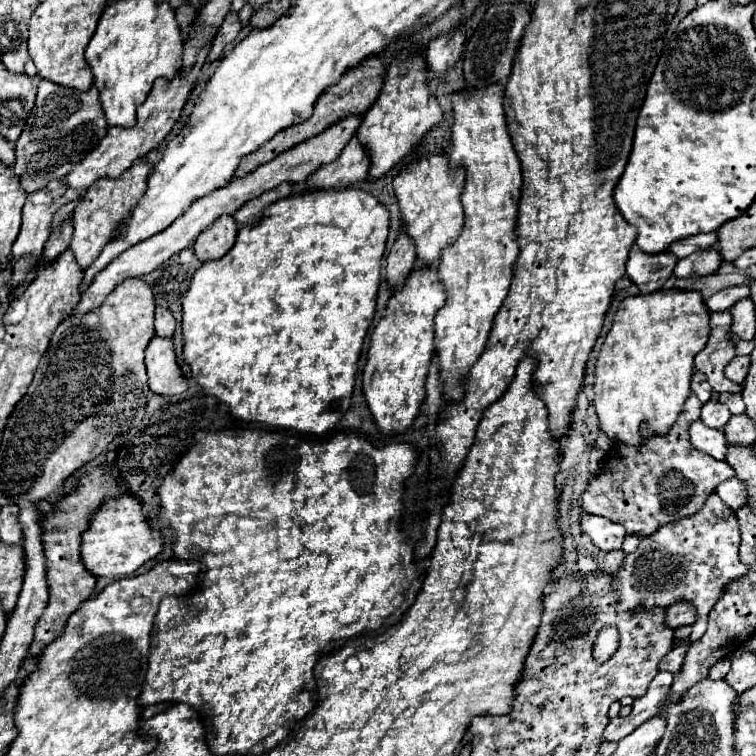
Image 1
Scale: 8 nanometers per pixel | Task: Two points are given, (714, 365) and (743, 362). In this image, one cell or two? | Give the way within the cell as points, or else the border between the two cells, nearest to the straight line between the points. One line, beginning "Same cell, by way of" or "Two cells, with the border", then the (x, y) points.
Two cells, with the border (735, 356), (732, 359), (732, 361), (730, 361), (730, 363), (726, 365), (724, 375), (728, 379), (731, 379), (734, 383), (743, 386)

